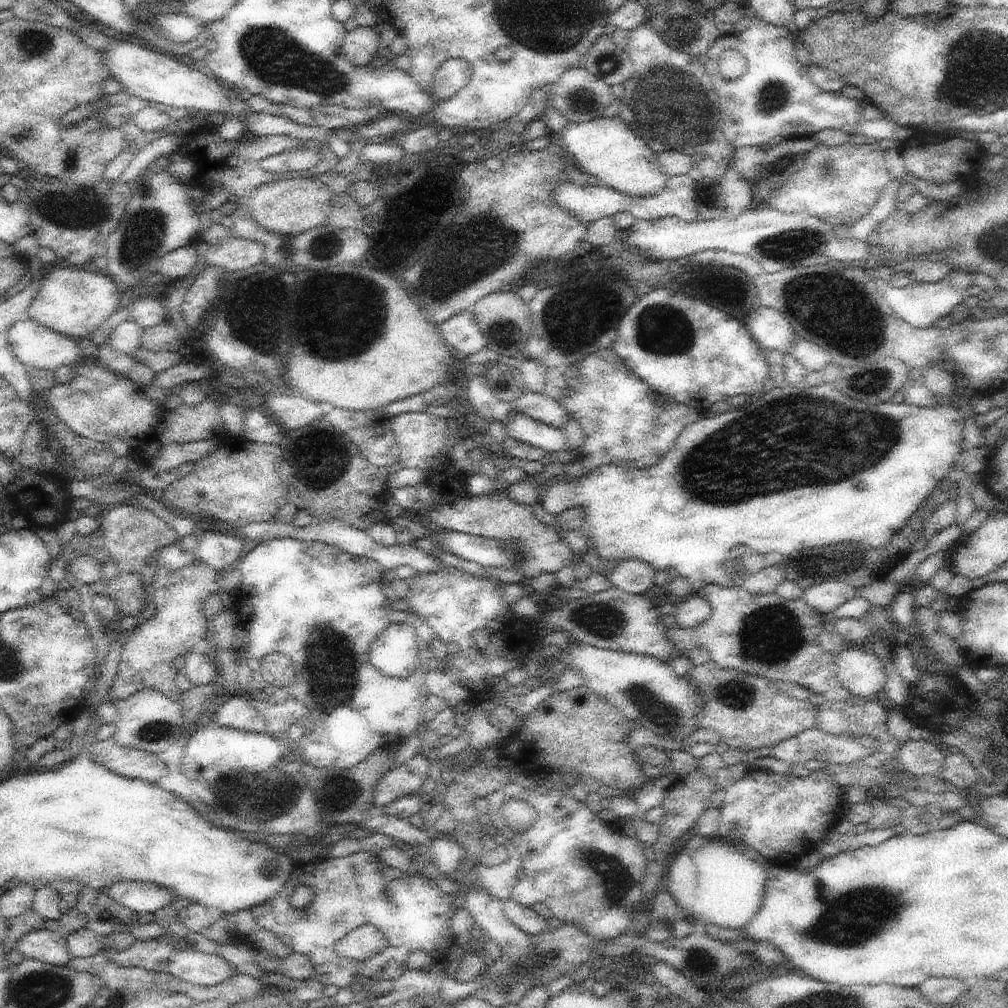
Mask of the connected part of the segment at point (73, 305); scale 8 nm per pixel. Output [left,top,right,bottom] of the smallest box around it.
[27,266,124,339]

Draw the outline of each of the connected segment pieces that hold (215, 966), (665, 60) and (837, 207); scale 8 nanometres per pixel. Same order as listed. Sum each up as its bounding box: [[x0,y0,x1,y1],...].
[[167,950,240,988],[618,22,733,184],[768,143,893,226]]

